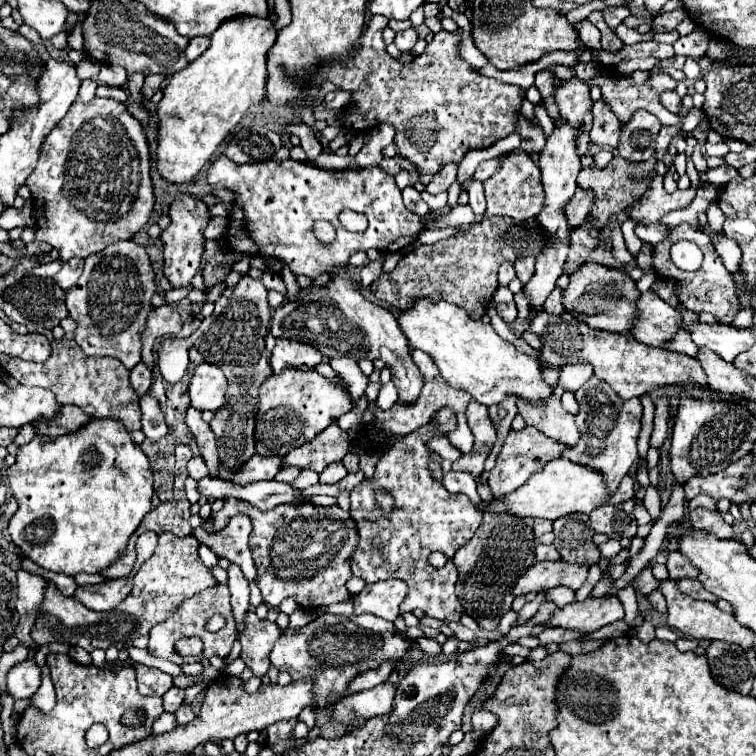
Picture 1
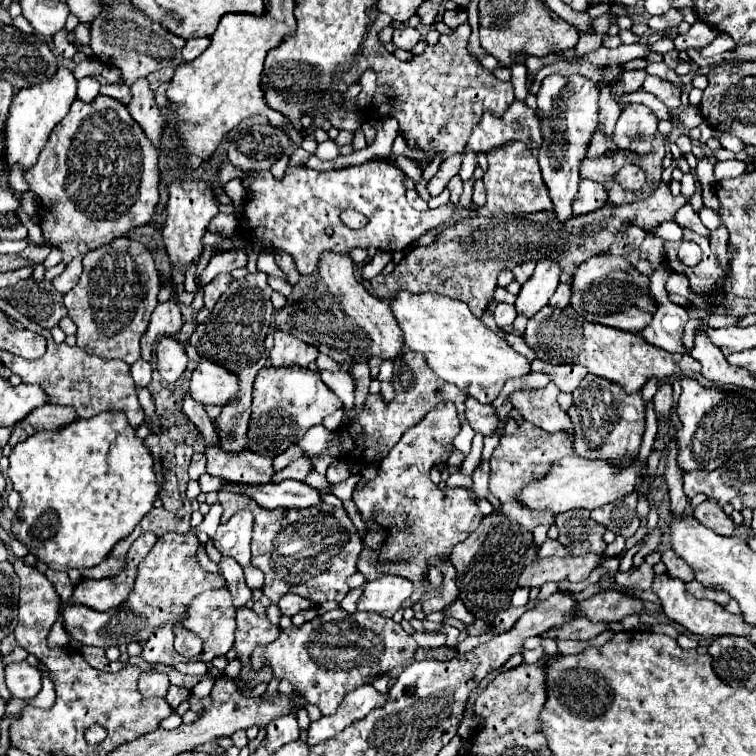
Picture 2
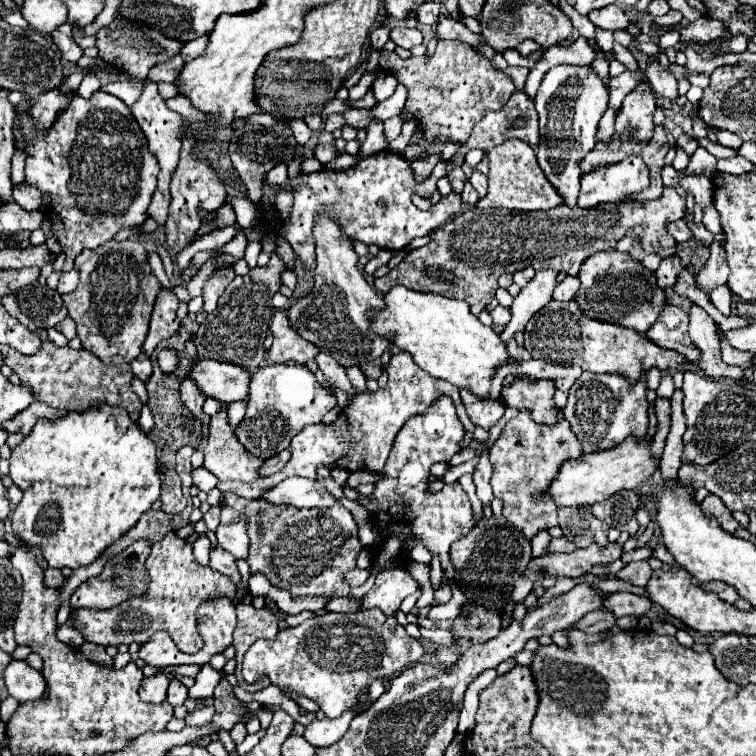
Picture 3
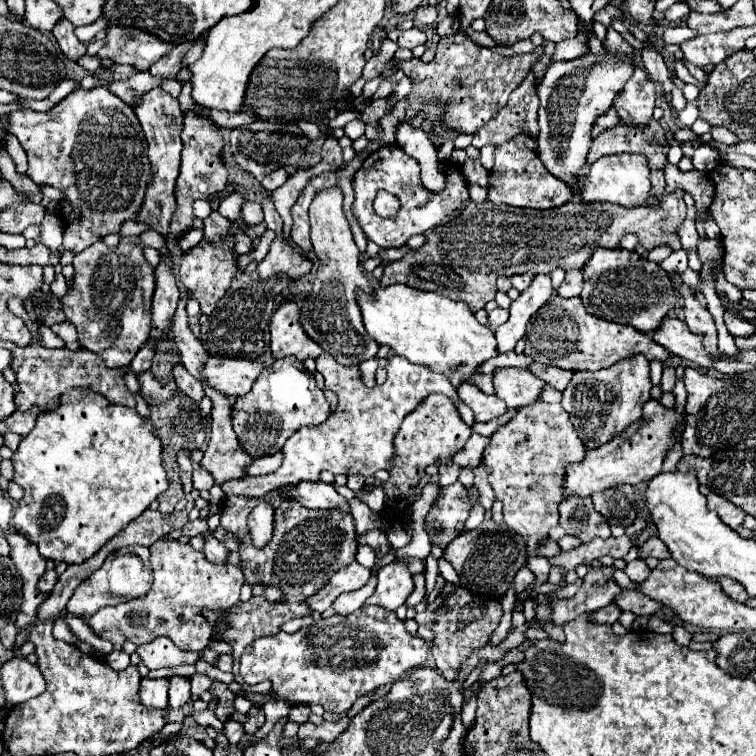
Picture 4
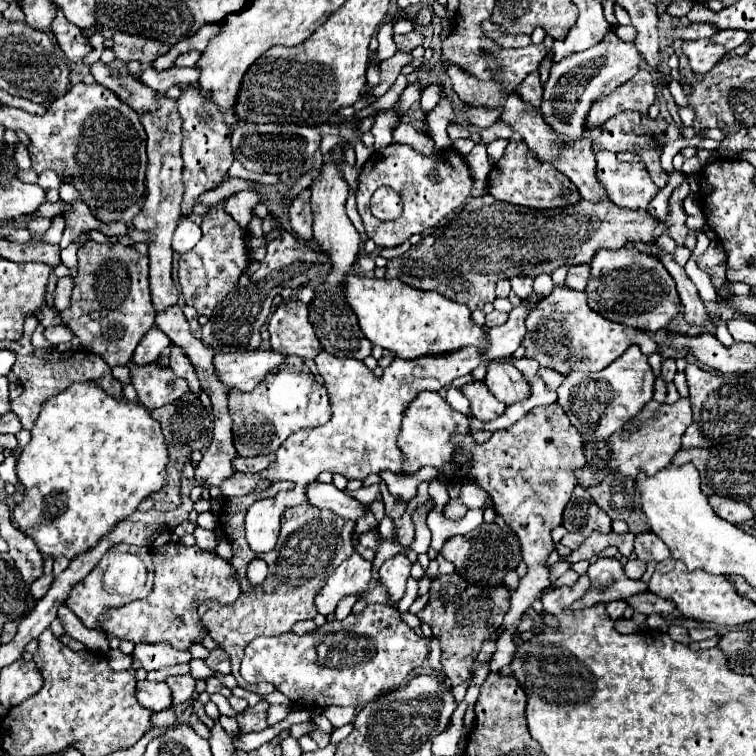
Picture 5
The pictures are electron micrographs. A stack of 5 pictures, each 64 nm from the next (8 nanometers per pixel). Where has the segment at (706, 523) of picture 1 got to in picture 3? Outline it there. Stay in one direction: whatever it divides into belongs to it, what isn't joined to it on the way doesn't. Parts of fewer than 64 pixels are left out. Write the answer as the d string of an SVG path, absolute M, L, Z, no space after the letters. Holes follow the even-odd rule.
M710 494L710 496L704 498L704 502L700 504L700 508L702 508L702 512L706 516L714 516L718 520L718 524L720 524L722 530L726 530L728 534L734 534L736 532L738 522L732 518L732 512L720 502L720 498L716 498L716 496Z

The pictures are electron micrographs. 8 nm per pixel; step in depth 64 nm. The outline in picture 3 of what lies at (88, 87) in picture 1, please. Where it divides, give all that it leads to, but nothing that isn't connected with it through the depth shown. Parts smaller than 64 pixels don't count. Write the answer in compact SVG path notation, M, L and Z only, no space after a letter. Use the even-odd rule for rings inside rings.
M88 74L88 76L84 76L84 80L82 80L82 84L78 86L76 94L78 94L78 96L86 96L86 98L90 98L98 88L100 88L98 78L96 78L94 74Z

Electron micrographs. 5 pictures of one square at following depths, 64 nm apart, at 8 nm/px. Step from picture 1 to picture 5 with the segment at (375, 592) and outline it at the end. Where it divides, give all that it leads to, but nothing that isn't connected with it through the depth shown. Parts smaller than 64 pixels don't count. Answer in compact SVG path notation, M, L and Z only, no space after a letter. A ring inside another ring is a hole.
M396 556L392 560L386 560L380 568L380 582L388 590L388 598L392 604L398 604L398 600L406 592L406 582L410 578L410 560L406 556Z

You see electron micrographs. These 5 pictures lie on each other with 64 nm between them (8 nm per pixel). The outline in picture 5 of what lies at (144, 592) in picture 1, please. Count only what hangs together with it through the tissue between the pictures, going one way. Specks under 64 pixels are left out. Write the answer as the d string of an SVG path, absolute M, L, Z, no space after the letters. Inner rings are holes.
M168 542L164 546L152 548L150 552L152 552L152 562L154 562L154 590L142 600L134 600L126 606L120 606L120 608L104 610L98 620L100 628L108 636L116 636L118 640L130 640L134 644L138 644L138 642L154 644L154 642L164 640L164 642L170 642L178 650L188 650L192 644L202 644L204 632L208 628L198 618L198 606L204 600L216 600L222 606L232 604L240 596L240 582L236 578L236 570L220 556L204 552L198 546L192 546L192 548L184 546L180 542Z

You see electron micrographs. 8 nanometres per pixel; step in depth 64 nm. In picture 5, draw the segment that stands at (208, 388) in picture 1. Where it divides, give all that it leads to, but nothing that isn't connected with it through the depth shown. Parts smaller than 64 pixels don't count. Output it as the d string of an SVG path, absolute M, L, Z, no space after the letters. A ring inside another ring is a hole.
M258 348L258 350L236 350L236 352L218 352L212 360L218 380L228 390L250 392L264 380L268 370L280 366L286 356L276 354L274 350Z

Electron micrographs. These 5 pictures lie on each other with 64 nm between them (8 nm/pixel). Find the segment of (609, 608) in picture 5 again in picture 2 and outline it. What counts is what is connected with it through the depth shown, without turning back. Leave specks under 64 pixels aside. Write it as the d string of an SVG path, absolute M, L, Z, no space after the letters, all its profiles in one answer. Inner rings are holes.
M578 618L578 620L572 620L568 624L562 624L560 628L558 626L554 630L550 628L548 632L542 634L542 638L554 638L554 640L592 640L594 636L598 636L606 628L608 628L606 622L592 624L592 622L584 620L584 618Z

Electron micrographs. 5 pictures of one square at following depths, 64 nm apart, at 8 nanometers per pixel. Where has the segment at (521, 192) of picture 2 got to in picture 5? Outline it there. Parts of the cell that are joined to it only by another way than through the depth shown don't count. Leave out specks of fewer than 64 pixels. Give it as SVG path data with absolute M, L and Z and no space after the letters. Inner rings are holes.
M510 140L506 152L496 162L488 176L488 194L492 194L500 202L526 206L526 208L560 208L580 200L576 186L564 174L554 170L550 164L544 164L537 156L534 158L532 150L518 140ZM538 159L538 160L536 160Z

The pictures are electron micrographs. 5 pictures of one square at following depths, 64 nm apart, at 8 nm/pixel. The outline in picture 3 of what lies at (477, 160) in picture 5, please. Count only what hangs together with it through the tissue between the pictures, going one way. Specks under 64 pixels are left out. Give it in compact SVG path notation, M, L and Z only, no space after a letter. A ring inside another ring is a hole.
M474 170L474 172L472 172L472 176L470 176L470 184L474 186L474 190L478 192L478 196L480 196L480 198L484 198L484 196L486 196L486 190L488 190L486 180L488 180L488 178L486 178L484 174L476 172L476 170Z

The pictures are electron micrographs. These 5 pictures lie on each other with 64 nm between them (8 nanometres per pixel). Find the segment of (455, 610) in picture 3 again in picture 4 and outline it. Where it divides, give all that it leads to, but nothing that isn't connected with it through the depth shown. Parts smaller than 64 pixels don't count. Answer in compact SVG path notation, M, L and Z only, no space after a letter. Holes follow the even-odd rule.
M441 557L437 560L437 564L439 572L446 581L451 582L456 586L460 585L460 577L456 574L456 571L448 561Z

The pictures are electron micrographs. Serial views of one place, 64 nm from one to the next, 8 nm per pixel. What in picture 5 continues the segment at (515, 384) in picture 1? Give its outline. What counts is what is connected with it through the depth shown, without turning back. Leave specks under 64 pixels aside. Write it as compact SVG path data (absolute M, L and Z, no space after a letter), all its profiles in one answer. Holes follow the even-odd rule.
M366 276L348 278L346 298L358 316L360 328L370 342L390 350L394 356L416 360L422 356L438 356L456 352L468 346L488 350L484 326L472 320L468 306L452 302L438 292L426 292L406 286L400 280L376 280ZM451 387L447 392L446 400L455 410L466 416L472 416L470 403L459 388Z

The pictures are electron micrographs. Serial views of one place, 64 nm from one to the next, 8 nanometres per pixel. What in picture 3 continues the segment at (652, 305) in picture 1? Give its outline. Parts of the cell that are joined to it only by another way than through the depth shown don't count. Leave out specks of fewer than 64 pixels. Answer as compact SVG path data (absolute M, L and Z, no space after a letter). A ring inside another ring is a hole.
M668 256L662 260L662 264L656 270L656 286L666 290L672 282L676 282L676 276L684 270L678 256ZM666 302L660 310L658 320L648 328L646 336L666 350L674 350L678 354L684 354L690 362L698 364L698 350L692 346L688 338L688 314L670 302Z

